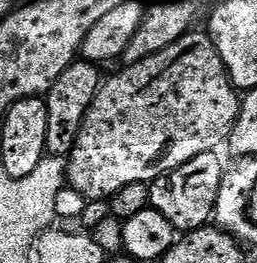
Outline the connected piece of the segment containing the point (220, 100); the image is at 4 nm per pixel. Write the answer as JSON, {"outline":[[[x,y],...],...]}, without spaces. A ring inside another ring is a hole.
{"outline":[[[194,31],[183,35],[183,39],[179,39],[175,43],[171,43],[171,47],[163,47],[163,51],[159,51],[155,55],[151,55],[147,59],[143,59],[139,63],[122,68],[122,73],[117,73],[113,78],[106,80],[101,88],[97,91],[97,97],[91,103],[91,107],[87,111],[85,121],[81,125],[79,135],[73,144],[73,150],[67,158],[67,181],[72,188],[77,189],[85,196],[86,202],[101,201],[110,199],[125,187],[132,184],[143,184],[150,181],[156,181],[157,178],[165,176],[167,173],[174,173],[183,163],[187,163],[191,159],[195,159],[195,155],[203,155],[204,153],[212,153],[220,150],[228,142],[231,131],[237,122],[237,116],[241,110],[241,97],[238,89],[231,83],[231,79],[227,75],[227,71],[223,67],[223,59],[219,59],[219,51],[215,51],[215,43],[209,38],[208,32]]]}

